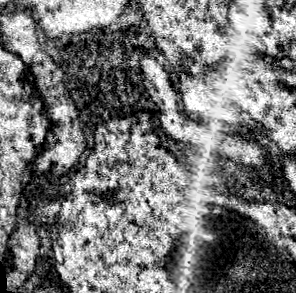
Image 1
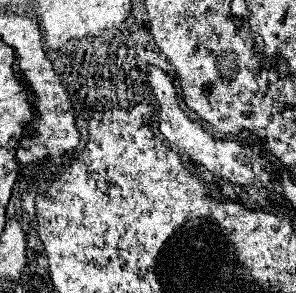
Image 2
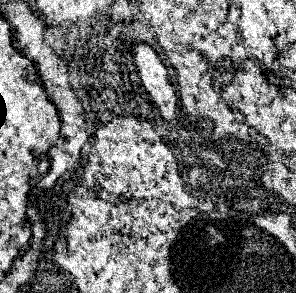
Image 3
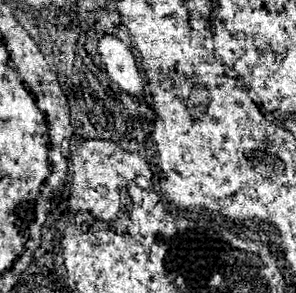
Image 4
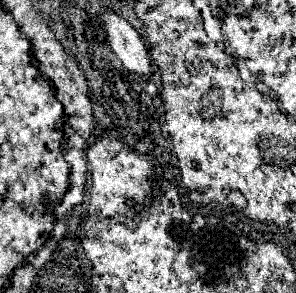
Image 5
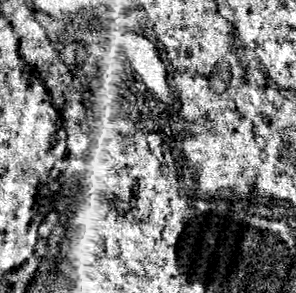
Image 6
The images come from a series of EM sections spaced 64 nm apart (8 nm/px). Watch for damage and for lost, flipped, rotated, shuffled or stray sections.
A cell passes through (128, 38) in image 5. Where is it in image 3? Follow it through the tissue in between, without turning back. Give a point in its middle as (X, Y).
(153, 73)

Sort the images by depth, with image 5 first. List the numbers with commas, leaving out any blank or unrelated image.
5, 4, 6, 3, 1, 2

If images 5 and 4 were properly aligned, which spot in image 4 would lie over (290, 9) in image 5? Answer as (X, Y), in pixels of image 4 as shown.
(273, 18)

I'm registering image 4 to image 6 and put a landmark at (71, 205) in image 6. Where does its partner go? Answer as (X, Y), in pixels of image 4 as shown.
(53, 209)

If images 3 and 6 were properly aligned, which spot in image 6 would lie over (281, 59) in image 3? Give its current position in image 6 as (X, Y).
(282, 55)

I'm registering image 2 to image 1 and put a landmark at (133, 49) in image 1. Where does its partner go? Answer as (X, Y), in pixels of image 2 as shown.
(132, 48)

